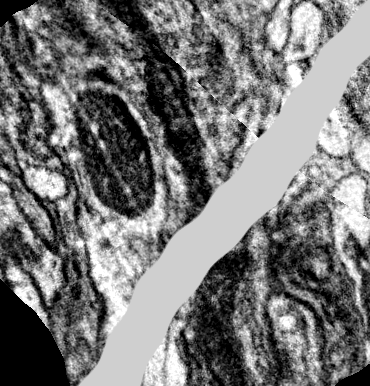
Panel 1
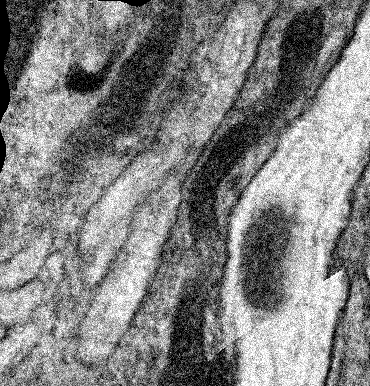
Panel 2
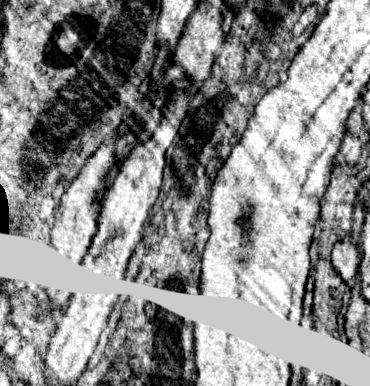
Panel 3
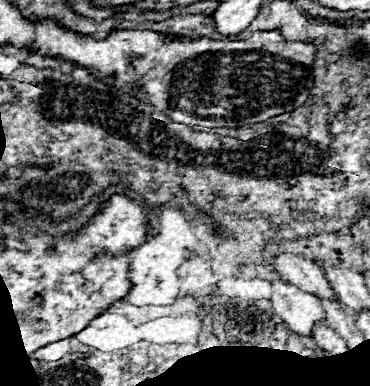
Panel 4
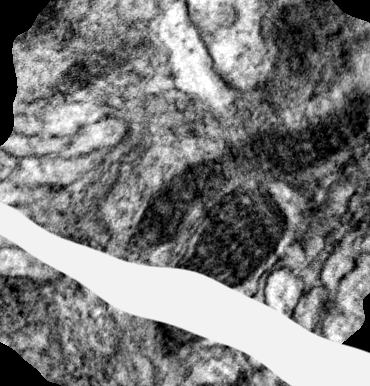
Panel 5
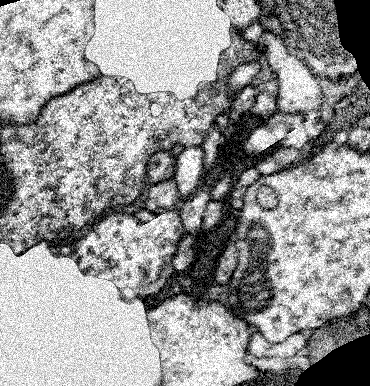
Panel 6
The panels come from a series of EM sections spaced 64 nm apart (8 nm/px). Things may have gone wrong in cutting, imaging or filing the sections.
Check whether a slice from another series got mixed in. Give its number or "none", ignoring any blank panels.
6

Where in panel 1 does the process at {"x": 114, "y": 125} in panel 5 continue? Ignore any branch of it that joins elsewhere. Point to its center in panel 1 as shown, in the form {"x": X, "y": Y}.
{"x": 276, "y": 32}

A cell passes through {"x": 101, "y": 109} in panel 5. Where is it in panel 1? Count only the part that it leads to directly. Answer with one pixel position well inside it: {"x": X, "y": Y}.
{"x": 302, "y": 37}

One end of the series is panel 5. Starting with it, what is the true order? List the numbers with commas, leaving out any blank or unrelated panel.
5, 4, 1, 2, 3

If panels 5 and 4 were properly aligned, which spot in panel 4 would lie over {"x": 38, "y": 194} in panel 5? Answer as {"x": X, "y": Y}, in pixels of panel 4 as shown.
{"x": 355, "y": 265}

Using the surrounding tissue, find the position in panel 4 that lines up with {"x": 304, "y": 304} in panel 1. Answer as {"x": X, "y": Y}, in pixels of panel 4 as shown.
{"x": 87, "y": 203}

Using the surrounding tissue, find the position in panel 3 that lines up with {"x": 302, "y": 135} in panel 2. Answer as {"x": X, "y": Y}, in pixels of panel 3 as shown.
{"x": 281, "y": 103}

